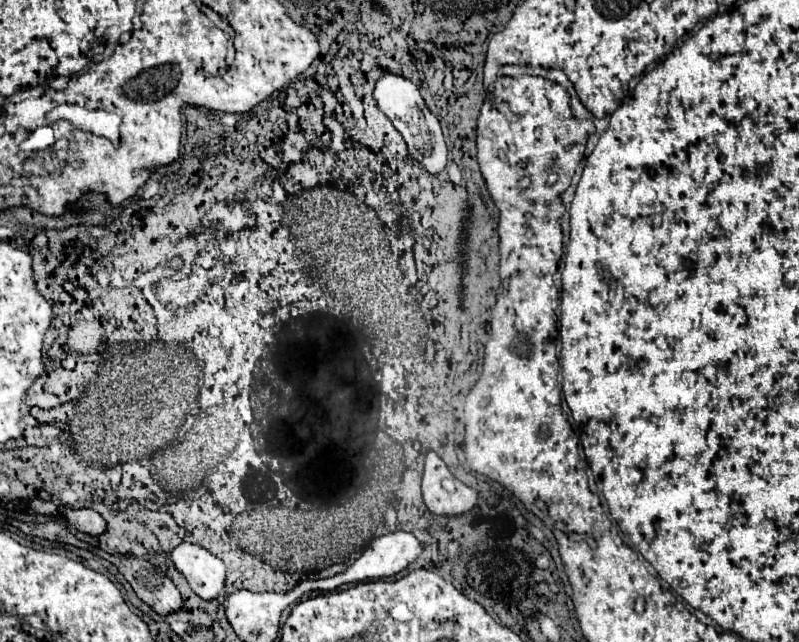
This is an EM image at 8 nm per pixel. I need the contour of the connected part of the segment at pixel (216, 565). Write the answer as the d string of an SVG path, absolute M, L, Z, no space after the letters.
M183 542L171 552L171 560L197 596L213 600L221 594L225 584L225 564L221 558L197 544Z

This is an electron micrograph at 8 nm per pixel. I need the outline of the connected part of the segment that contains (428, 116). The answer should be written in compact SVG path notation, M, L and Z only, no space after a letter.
M385 74L377 84L375 84L375 92L373 92L379 110L391 120L391 124L397 128L397 132L403 136L403 140L407 142L407 150L411 154L411 158L415 158L429 174L441 174L445 170L447 164L447 146L445 146L445 138L439 126L439 120L429 112L429 108L425 106L419 88L409 82L403 76L395 76L395 74Z

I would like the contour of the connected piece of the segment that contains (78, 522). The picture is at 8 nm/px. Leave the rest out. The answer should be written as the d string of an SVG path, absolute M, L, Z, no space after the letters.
M59 508L59 512L69 520L69 524L73 524L77 530L81 530L85 534L99 536L107 530L107 522L95 510L89 510L89 508L81 508L81 510Z

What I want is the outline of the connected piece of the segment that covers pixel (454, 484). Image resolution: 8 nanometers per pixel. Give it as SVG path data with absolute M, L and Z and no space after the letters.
M427 450L425 454L421 486L427 508L439 516L463 514L477 504L477 492L457 480L433 450Z

